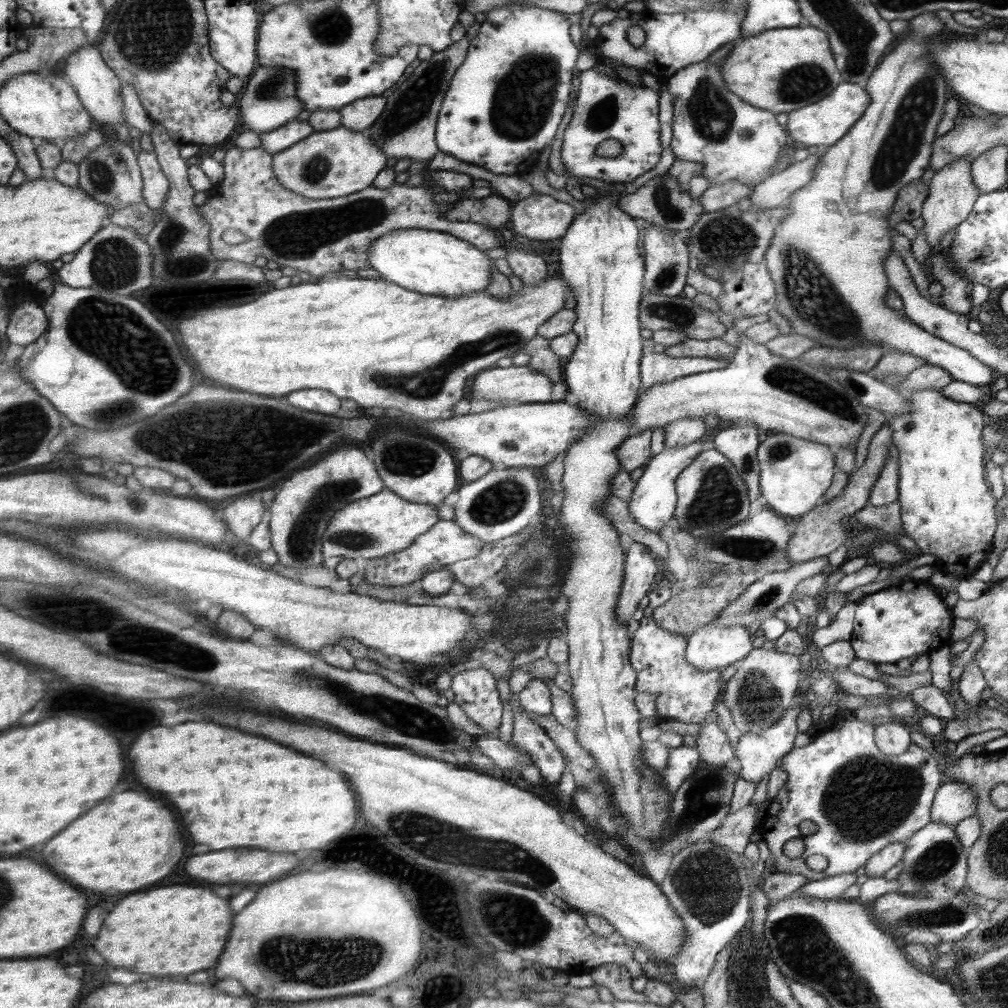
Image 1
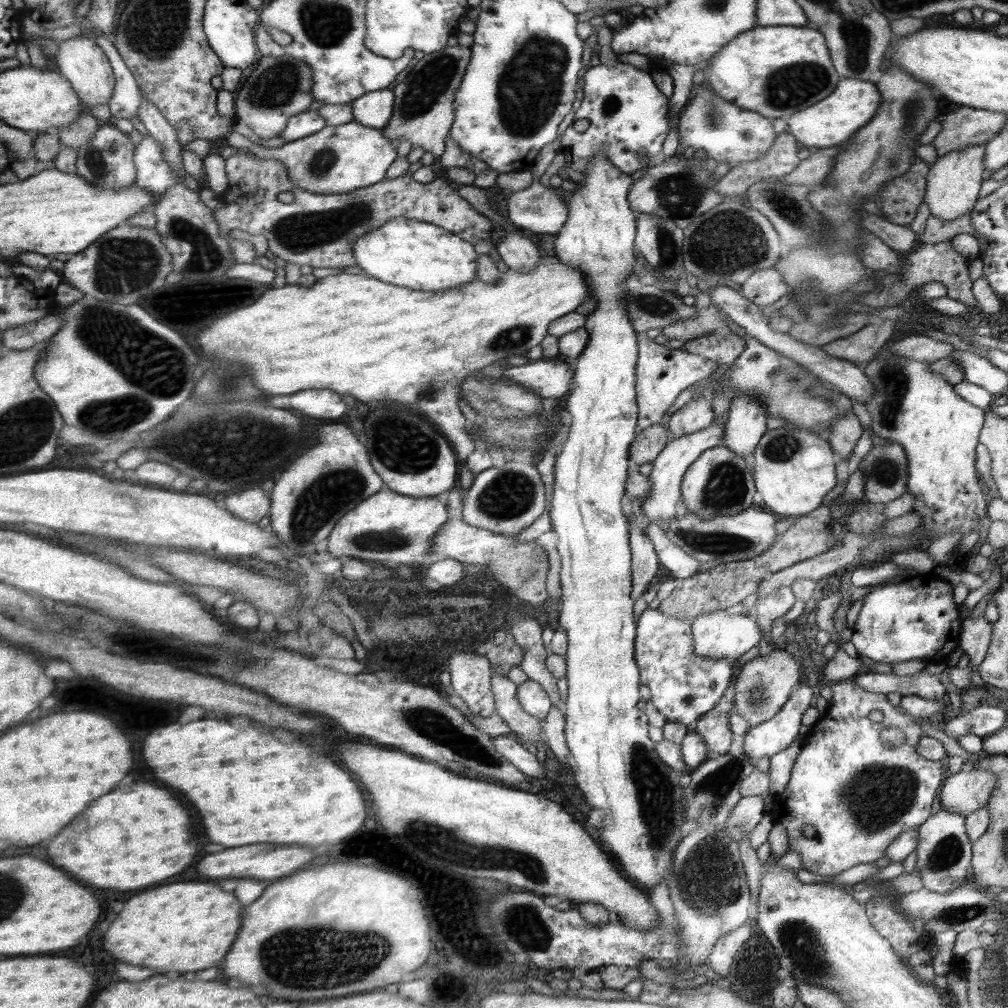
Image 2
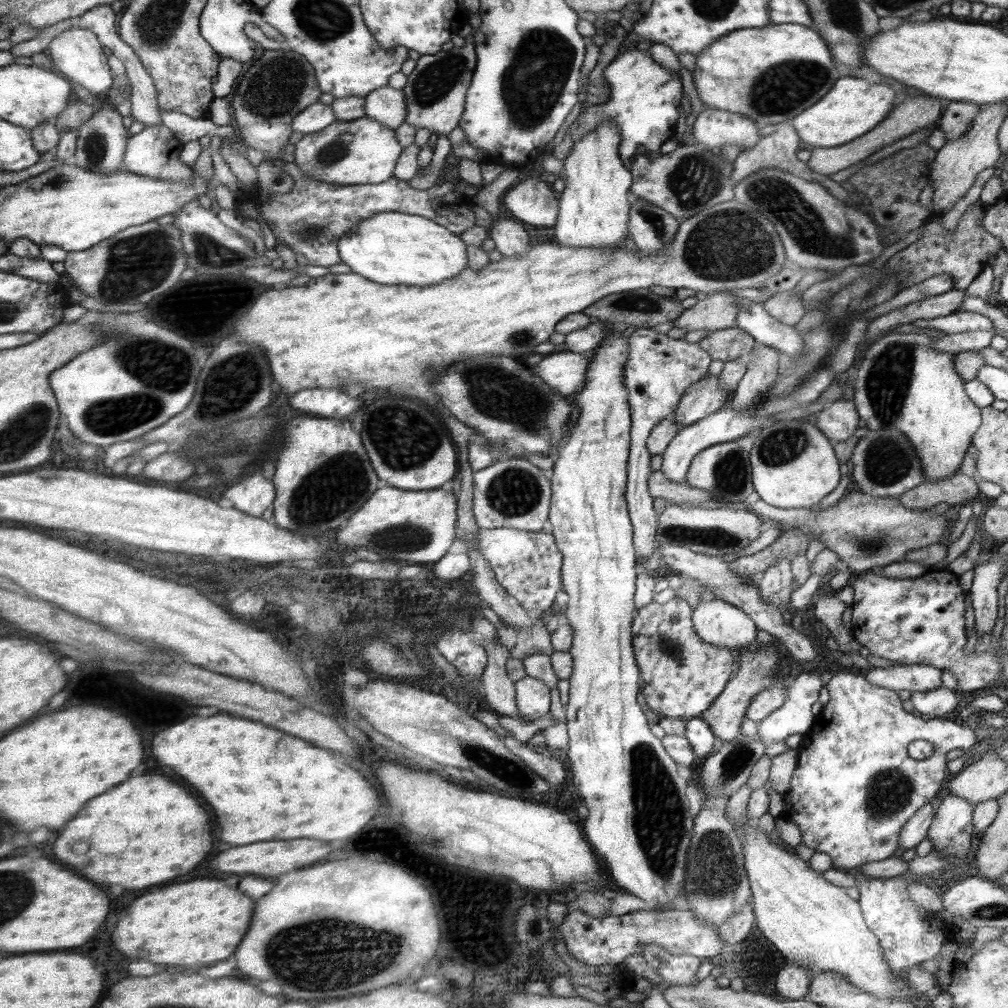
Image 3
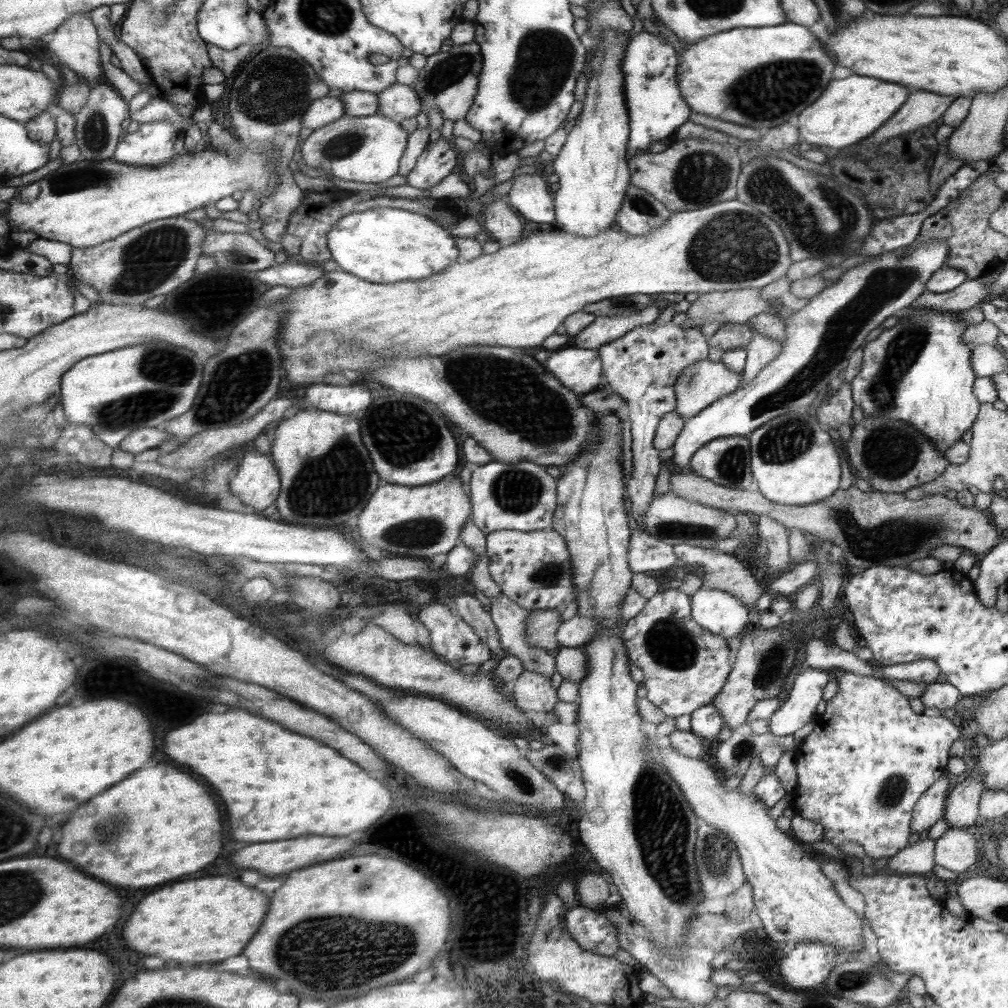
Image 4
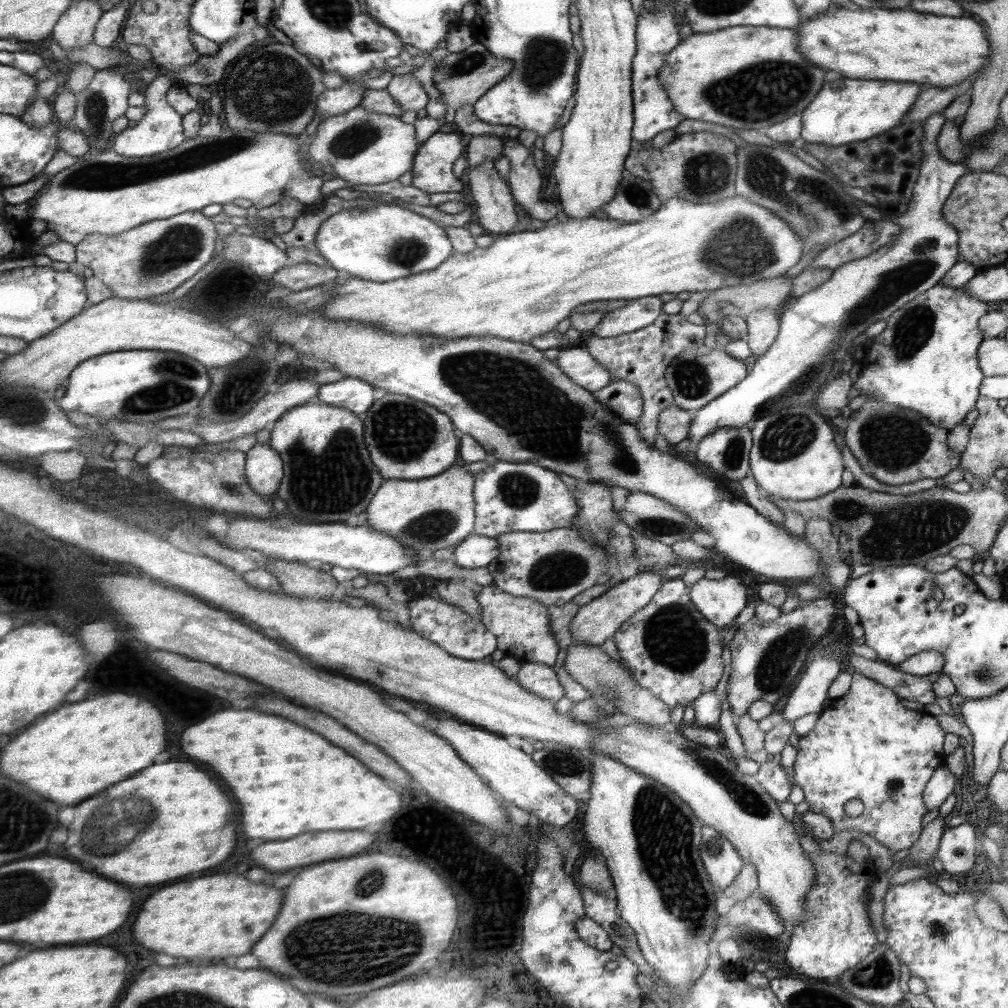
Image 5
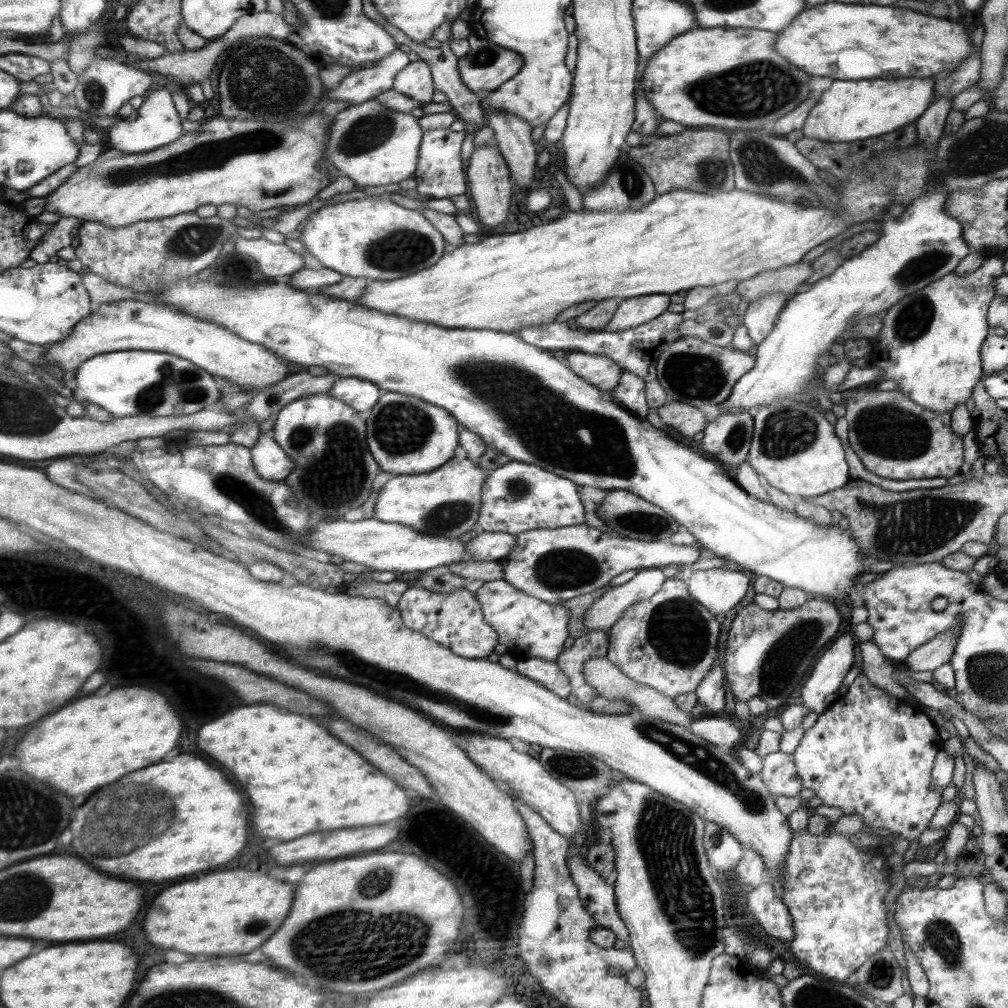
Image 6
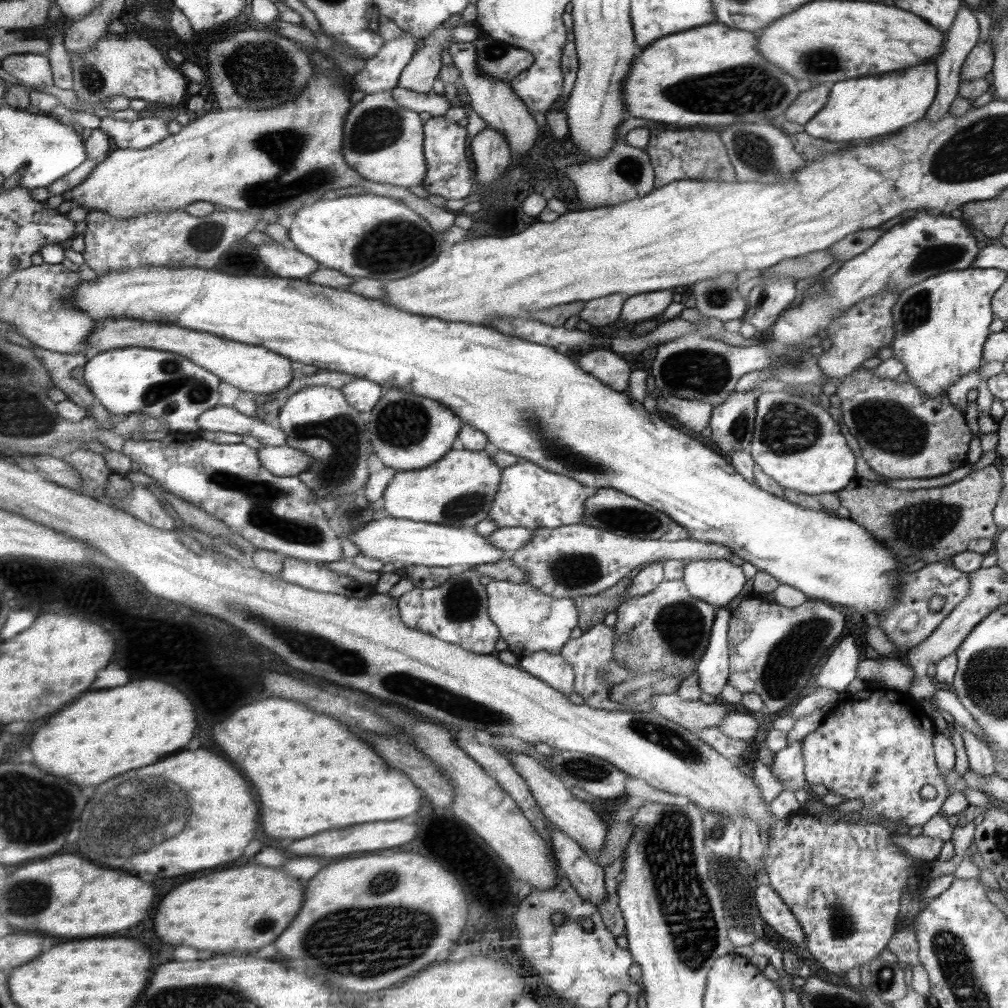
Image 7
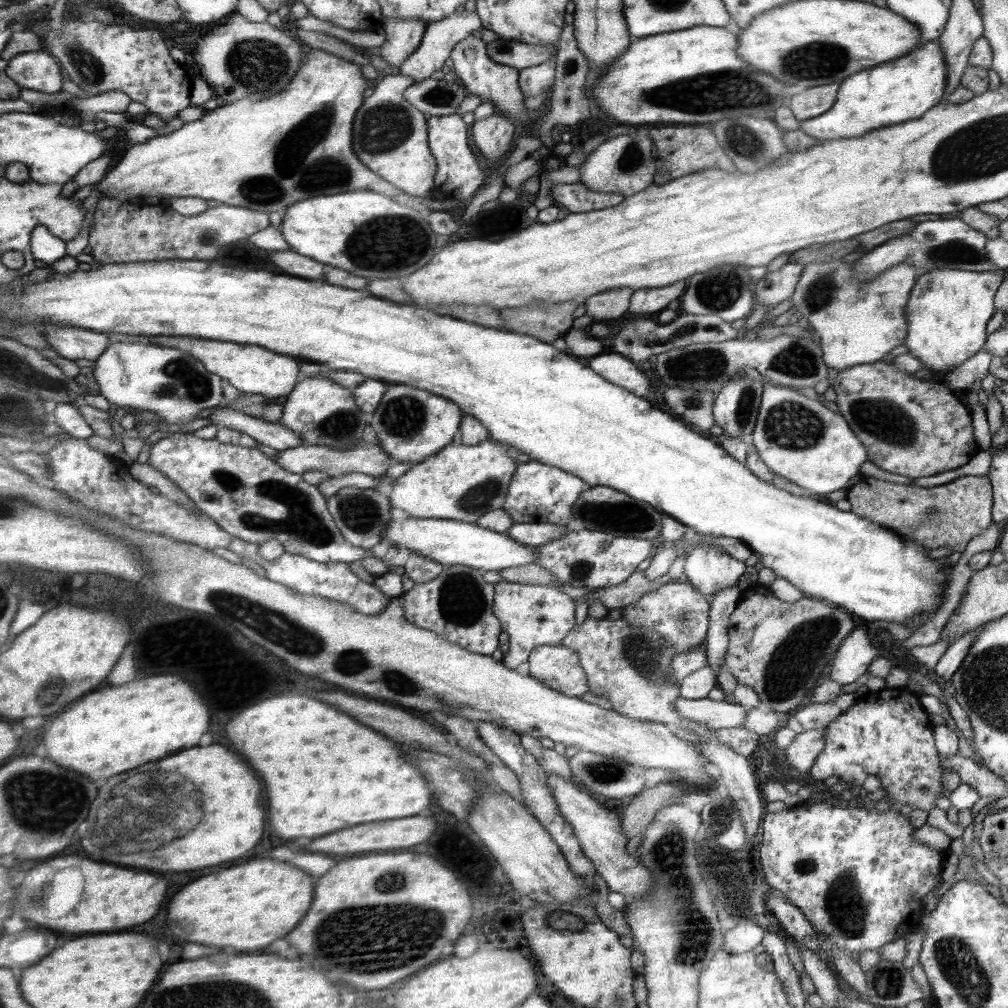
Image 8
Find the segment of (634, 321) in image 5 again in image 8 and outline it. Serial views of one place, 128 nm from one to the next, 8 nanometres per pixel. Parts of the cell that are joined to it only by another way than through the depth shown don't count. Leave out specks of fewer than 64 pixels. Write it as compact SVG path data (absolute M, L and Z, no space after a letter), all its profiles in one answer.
M676 282L674 286L666 286L662 290L646 290L646 296L642 290L636 290L630 300L630 308L627 314L652 314L666 308L672 300L680 299L686 290L686 282Z

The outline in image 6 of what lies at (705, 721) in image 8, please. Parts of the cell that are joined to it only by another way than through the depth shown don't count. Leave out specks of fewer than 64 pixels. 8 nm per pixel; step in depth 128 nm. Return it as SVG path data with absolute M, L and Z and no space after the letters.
M596 656L596 658L590 658L588 662L585 662L585 678L598 692L599 696L608 698L609 700L624 700L633 707L634 712L640 712L645 716L654 716L665 722L670 722L674 725L683 727L689 727L692 725L692 722L701 718L701 716L695 717L691 711L683 712L674 703L672 698L667 698L664 694L657 692L654 688L639 684L638 682L627 678L626 674L624 674L620 668L614 666L606 656Z

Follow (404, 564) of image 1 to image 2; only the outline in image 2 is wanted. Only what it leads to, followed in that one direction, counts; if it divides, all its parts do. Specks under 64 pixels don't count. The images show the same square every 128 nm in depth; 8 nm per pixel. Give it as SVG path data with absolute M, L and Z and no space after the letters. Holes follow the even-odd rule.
M458 514L445 522L438 529L436 536L432 538L432 548L430 556L434 559L450 558L464 564L478 564L486 566L496 582L500 582L503 589L510 596L522 600L528 604L528 607L537 607L543 604L548 598L546 594L546 576L548 576L548 556L544 548L534 541L514 541L512 537L506 537L503 534L492 532L470 526L470 523L464 522ZM526 572L528 572L528 582L526 582Z

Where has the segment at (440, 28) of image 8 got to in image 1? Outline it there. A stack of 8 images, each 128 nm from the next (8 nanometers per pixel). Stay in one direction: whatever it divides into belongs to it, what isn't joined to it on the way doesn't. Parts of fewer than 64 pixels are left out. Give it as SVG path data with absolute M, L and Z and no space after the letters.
M382 95L363 98L339 109L342 120L340 125L358 132L365 132L376 122L386 106L386 97Z

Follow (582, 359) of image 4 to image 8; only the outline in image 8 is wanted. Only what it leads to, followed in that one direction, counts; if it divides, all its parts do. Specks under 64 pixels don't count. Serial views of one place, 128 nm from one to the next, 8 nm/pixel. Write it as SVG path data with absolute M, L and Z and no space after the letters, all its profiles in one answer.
M604 352L596 358L590 358L590 366L597 371L602 378L626 390L633 391L635 395L643 397L650 392L648 378L628 360L628 357L620 354Z

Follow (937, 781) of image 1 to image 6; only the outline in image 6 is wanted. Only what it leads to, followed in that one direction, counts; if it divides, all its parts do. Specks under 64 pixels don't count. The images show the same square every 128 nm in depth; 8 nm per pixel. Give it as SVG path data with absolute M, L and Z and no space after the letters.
M886 691L882 692L882 694L872 692L872 696L874 698L871 698L868 702L846 702L843 697L840 697L840 700L828 706L828 709L823 715L820 715L816 724L809 730L805 730L805 734L802 736L801 742L793 755L794 763L797 764L797 771L802 779L802 786L816 791L816 796L820 798L822 805L838 807L842 809L844 815L848 816L858 814L864 818L864 826L889 830L891 833L896 833L899 837L908 839L911 842L911 840L918 839L929 828L936 810L943 803L942 792L940 790L931 791L934 760L937 760L934 756L937 756L940 750L943 749L942 740L940 740L940 734L938 734L934 722L928 716L924 716L922 712L918 712L916 708L912 708L912 705L904 704L903 700L886 694Z

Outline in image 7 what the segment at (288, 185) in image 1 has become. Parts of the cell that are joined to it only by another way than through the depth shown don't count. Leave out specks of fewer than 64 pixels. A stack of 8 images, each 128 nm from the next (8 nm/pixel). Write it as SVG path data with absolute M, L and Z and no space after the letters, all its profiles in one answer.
M392 90L365 95L345 120L346 162L365 179L399 187L420 187L429 170L422 150L422 118L393 97Z

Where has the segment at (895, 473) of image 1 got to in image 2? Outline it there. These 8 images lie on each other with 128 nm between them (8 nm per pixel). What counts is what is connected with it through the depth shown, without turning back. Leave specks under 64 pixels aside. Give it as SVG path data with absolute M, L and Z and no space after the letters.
M894 441L873 446L859 469L865 472L865 501L888 503L908 490L909 459L905 447Z

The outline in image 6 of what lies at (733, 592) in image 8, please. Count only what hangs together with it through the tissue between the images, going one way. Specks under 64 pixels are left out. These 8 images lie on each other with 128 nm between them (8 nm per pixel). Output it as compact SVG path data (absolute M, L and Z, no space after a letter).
M720 660L714 664L714 668L698 686L696 691L697 702L706 709L702 716L714 717L725 710L724 669Z

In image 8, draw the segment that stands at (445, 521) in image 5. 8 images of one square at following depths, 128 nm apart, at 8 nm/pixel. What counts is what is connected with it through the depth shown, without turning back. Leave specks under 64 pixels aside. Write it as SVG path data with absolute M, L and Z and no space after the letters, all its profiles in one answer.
M490 438L475 445L450 443L394 480L387 490L388 500L391 507L402 508L410 517L476 523L486 512L503 508L516 470L508 448Z

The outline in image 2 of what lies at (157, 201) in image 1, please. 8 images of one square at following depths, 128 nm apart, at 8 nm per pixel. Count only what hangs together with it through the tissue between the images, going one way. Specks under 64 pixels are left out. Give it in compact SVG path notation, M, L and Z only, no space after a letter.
M150 133L142 137L142 141L138 143L134 162L137 163L136 186L152 192L155 200L158 201L170 186L174 186L176 175L162 157L158 141Z

